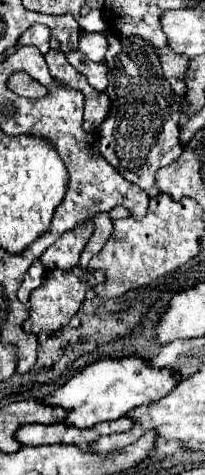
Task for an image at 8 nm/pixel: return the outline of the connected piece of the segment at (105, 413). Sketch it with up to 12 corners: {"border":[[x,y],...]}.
{"border":[[102,358],[42,398],[90,428],[162,398],[172,370]]}

